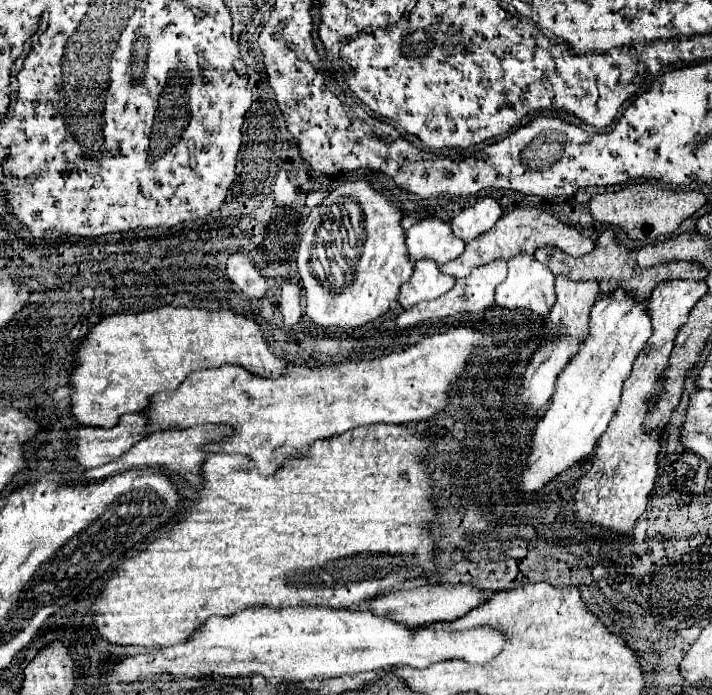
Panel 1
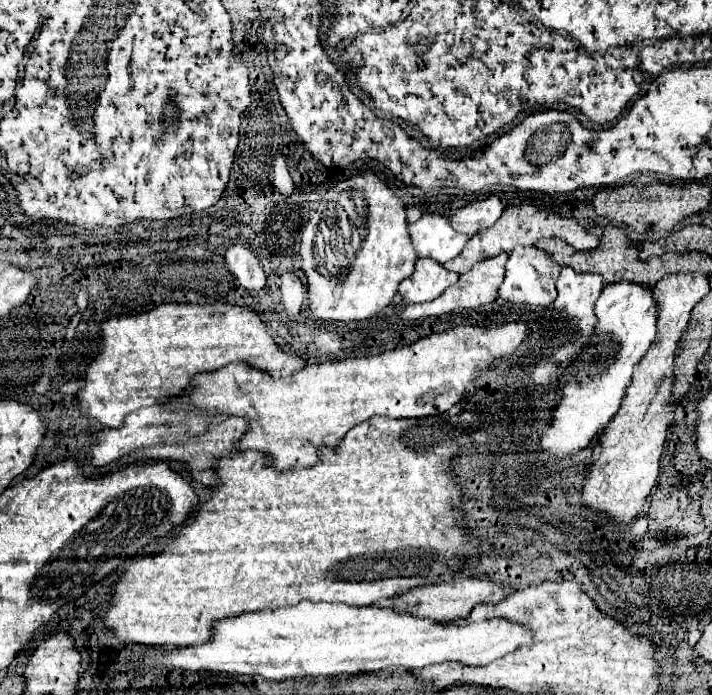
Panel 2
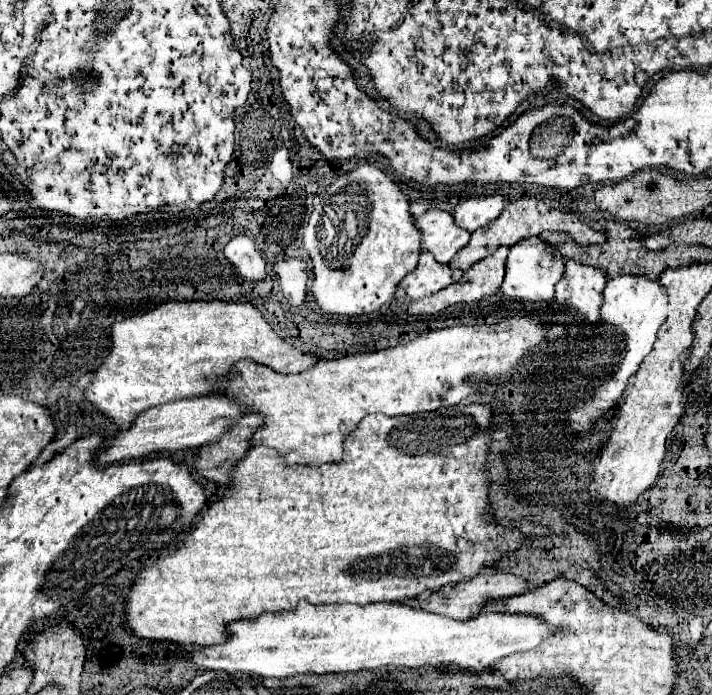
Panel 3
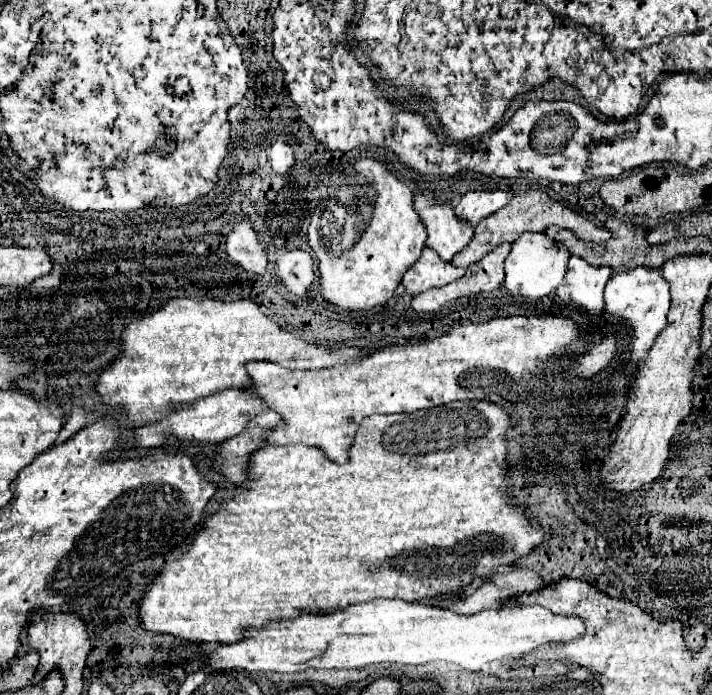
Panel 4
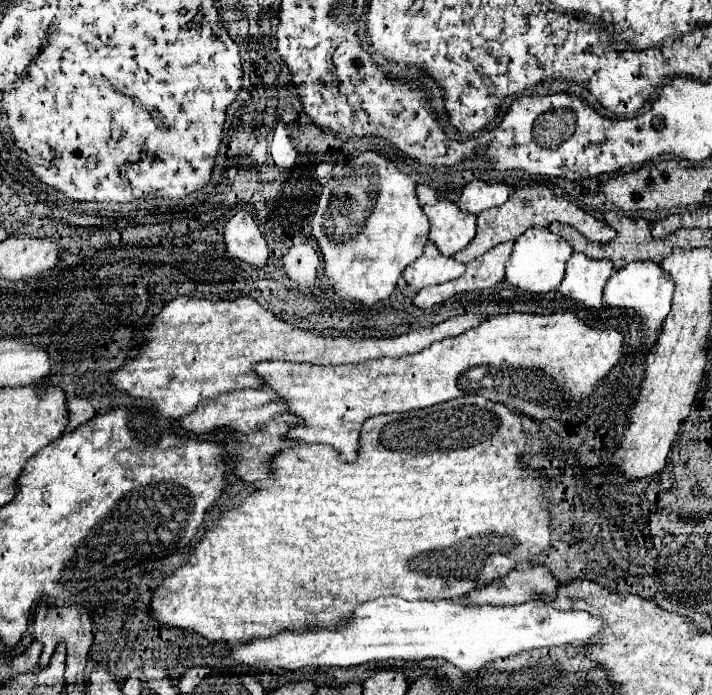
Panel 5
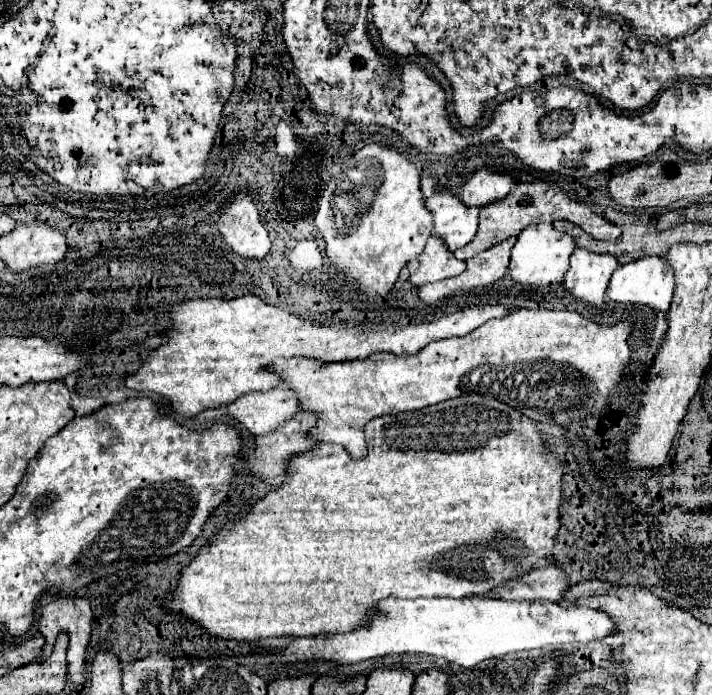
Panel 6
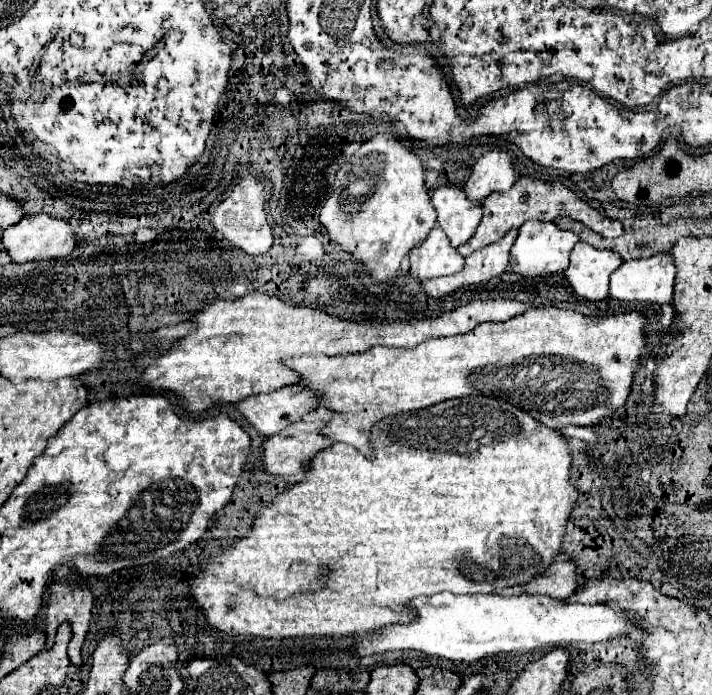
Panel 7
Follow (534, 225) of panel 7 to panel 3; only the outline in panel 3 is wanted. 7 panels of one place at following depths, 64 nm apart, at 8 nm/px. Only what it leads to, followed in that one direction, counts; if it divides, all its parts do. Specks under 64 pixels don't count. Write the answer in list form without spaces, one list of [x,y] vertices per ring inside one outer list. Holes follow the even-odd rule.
[[[530,236],[528,240],[520,240],[520,244],[514,244],[510,248],[508,260],[506,260],[506,276],[500,286],[500,292],[508,298],[520,298],[520,300],[530,300],[530,302],[540,302],[540,300],[552,300],[554,298],[554,286],[562,280],[564,276],[564,256],[556,252],[552,246],[544,244],[538,236]]]

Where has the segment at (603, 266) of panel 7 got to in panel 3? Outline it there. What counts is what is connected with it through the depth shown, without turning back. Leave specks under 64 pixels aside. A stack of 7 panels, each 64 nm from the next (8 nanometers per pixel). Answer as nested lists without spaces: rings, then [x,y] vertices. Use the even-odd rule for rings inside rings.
[[[566,260],[564,278],[556,284],[556,302],[574,308],[586,322],[600,320],[606,272],[588,264]]]

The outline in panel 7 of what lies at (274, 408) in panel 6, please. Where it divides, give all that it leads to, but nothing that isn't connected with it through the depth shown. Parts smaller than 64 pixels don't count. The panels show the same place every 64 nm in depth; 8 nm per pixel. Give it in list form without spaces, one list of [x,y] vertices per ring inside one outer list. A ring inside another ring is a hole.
[[[292,384],[292,386],[284,386],[280,390],[274,390],[270,394],[248,396],[236,404],[236,408],[248,418],[248,422],[254,424],[254,428],[264,436],[274,436],[276,432],[282,432],[288,424],[292,424],[292,420],[300,420],[300,416],[314,412],[320,406],[322,406],[320,392],[308,388],[306,384]]]

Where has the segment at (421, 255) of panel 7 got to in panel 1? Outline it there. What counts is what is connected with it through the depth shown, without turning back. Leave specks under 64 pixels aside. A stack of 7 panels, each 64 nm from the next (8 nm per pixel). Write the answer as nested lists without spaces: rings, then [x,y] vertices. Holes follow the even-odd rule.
[[[418,260],[414,262],[414,274],[408,282],[400,286],[398,302],[402,308],[410,308],[424,300],[434,300],[446,294],[454,286],[456,278],[442,274],[434,260]]]

